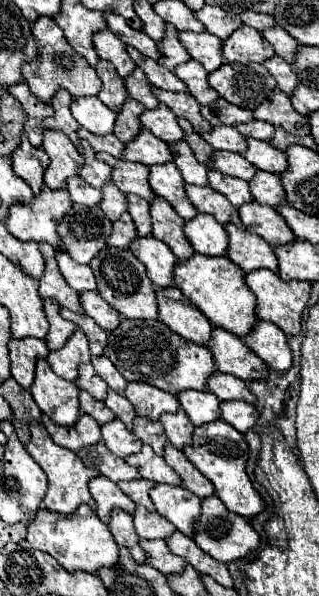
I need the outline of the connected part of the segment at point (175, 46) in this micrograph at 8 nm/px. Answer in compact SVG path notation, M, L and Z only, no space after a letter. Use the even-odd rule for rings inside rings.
M167 24L165 38L161 42L157 42L157 48L161 52L159 64L169 70L175 70L179 64L185 64L191 60L191 56L185 52L183 44L177 38L177 28L173 24Z

